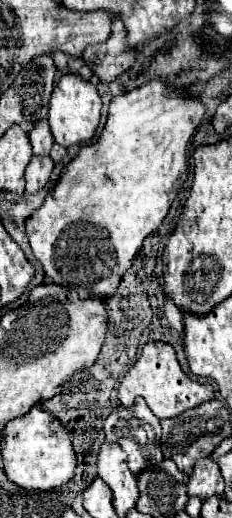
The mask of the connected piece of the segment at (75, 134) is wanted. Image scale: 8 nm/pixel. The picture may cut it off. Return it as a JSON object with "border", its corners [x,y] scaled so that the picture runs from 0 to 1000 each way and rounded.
{"border":[[[336,145],[250,149],[216,187],[216,214],[207,214],[207,241],[233,276],[267,284],[379,276],[414,261],[414,249],[431,241],[431,210],[440,210],[440,195],[422,172],[388,156],[353,156]]]}

